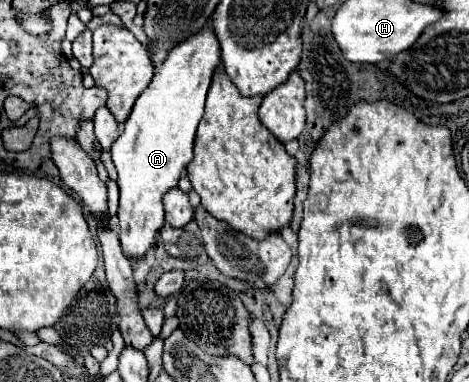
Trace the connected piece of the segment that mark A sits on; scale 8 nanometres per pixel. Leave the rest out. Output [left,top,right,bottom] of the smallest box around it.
[111,23,221,261]

